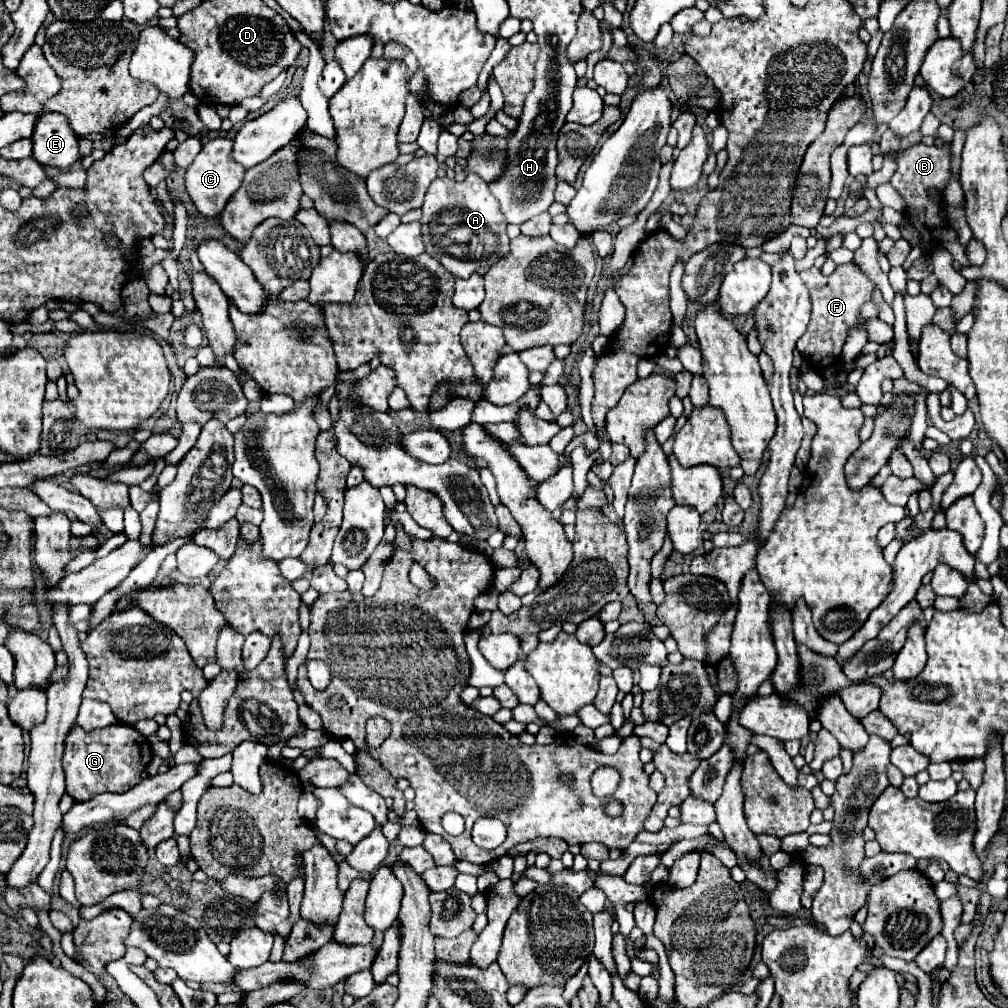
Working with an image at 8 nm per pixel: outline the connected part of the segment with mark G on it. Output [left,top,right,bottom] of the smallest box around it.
[63,724,151,802]

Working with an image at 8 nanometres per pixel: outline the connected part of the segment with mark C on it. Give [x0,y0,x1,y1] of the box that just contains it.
[185,138,245,216]

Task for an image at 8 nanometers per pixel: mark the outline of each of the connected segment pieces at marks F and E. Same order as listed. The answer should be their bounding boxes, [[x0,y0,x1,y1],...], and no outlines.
[[797,262,875,370],[33,112,79,170]]

